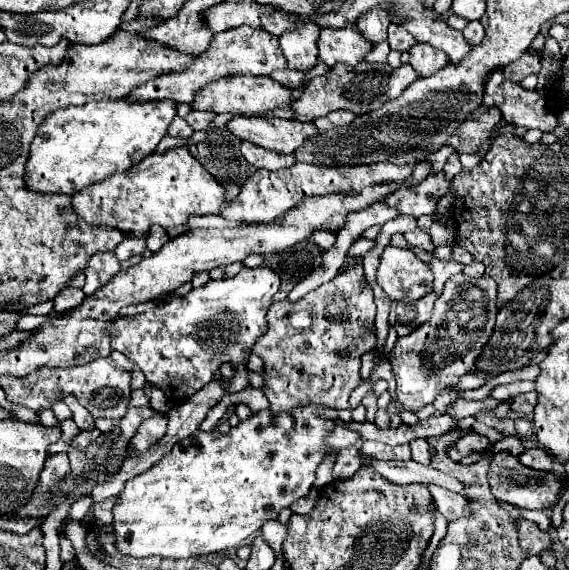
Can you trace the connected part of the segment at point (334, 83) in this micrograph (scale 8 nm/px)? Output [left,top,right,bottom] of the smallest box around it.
[293,61,419,121]

